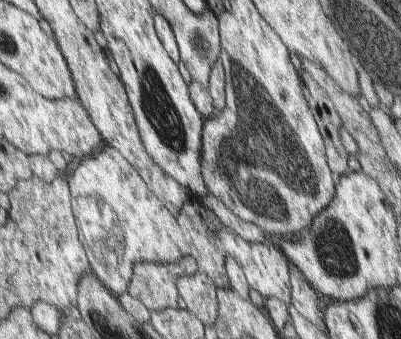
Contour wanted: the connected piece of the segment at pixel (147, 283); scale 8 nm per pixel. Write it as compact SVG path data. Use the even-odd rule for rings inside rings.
M186 256L182 262L154 264L138 262L136 276L132 280L131 293L142 300L151 311L162 312L180 306L179 280L182 276L194 276L200 272L193 256Z

